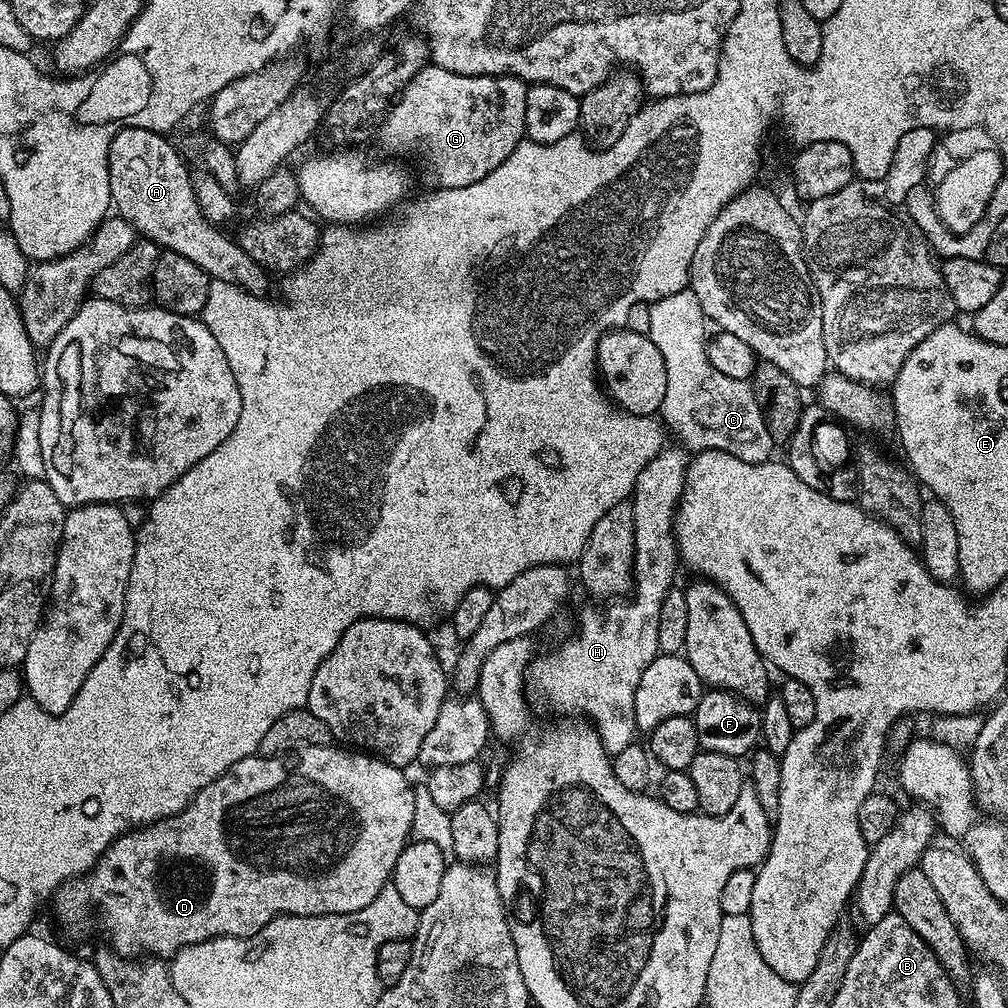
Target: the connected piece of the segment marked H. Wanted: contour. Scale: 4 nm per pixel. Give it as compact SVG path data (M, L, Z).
M666 446L654 458L650 460L642 470L642 474L638 474L635 489L630 497L632 501L632 509L634 510L634 558L632 559L632 582L630 595L627 598L617 599L609 606L605 612L599 612L596 608L588 608L580 616L580 629L573 634L569 640L564 640L560 644L560 648L552 648L545 656L537 655L532 663L528 665L526 673L526 684L532 692L549 708L552 712L557 712L560 716L568 716L564 718L583 718L587 723L596 729L596 733L600 736L602 746L608 751L609 757L616 756L618 750L626 750L626 746L630 746L637 739L638 729L636 727L636 719L634 718L634 694L638 690L638 682L642 682L642 674L646 674L646 666L650 666L650 662L654 662L654 658L660 652L658 646L658 610L662 610L662 598L666 598L666 594L674 586L672 580L676 576L676 564L678 568L678 553L676 551L676 505L680 502L680 495L684 492L684 475L688 472L689 453L683 447L672 448Z

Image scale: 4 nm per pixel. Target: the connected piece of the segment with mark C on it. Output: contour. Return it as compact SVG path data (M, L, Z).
M678 290L651 307L647 336L658 346L662 362L666 362L666 398L662 398L659 410L663 423L671 431L673 428L693 453L725 452L742 458L742 462L769 463L774 441L764 420L763 407L754 398L749 381L726 378L726 374L710 366L709 333L704 332L706 317L695 294Z

